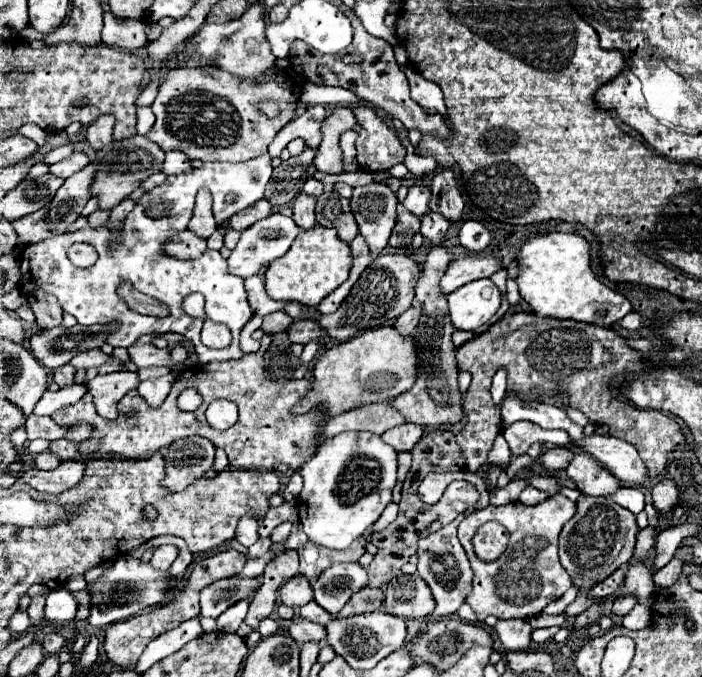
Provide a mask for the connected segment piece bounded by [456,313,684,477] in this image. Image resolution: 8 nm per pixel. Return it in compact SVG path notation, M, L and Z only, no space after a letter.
M508 313L508 315L504 315L498 323L494 323L494 325L492 325L486 333L482 333L482 335L474 337L472 341L468 341L468 343L464 343L460 349L456 349L458 369L460 369L460 371L468 371L468 373L472 375L470 389L468 389L468 393L464 395L466 425L464 425L464 429L458 433L458 445L462 447L462 455L466 457L466 467L468 467L468 471L478 471L478 469L486 463L486 457L488 457L488 453L490 453L490 449L492 449L492 445L494 445L494 439L496 439L496 437L498 437L498 433L500 433L500 411L496 409L496 405L494 405L494 401L492 401L492 397L490 397L490 385L492 385L492 377L494 377L494 373L496 373L500 367L504 367L504 369L506 369L506 373L508 373L508 393L516 393L516 395L518 395L518 397L522 397L522 399L540 399L540 397L552 397L552 395L556 395L556 393L568 393L568 395L570 395L570 405L572 405L574 409L582 411L582 413L584 413L584 415L586 415L586 417L588 417L594 425L602 425L602 423L610 425L610 435L612 435L612 437L620 437L620 439L624 439L624 441L630 441L630 443L638 449L640 459L644 461L644 465L646 465L646 469L648 469L648 477L656 477L656 475L660 475L660 473L664 471L664 465L666 465L666 457L668 457L668 453L670 453L670 451L674 451L678 445L682 445L682 443L684 443L684 433L682 433L682 429L678 427L678 423L676 423L674 419L670 419L668 415L658 413L658 411L644 411L644 409L636 409L634 405L624 403L624 401L618 401L618 399L614 397L612 389L608 387L608 381L610 381L612 377L616 377L616 375L624 375L624 373L640 373L640 371L644 371L644 369L648 369L648 367L650 367L648 363L641 361L641 353L638 361L632 361L632 359L626 355L626 347L624 347L624 343L626 343L626 341L624 341L620 335L616 335L612 329L594 327L594 325L584 325L584 323L576 323L576 321L560 321L560 319L538 317L538 315L534 315L534 313Z

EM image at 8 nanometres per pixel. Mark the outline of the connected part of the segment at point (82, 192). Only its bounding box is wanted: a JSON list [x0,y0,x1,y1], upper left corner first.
[12,161,96,247]

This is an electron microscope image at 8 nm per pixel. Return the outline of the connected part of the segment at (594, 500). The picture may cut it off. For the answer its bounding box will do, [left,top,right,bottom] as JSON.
[560,495,638,589]

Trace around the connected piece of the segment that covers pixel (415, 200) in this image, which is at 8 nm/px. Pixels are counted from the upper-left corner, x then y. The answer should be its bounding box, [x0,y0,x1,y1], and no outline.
[404,187,430,217]

